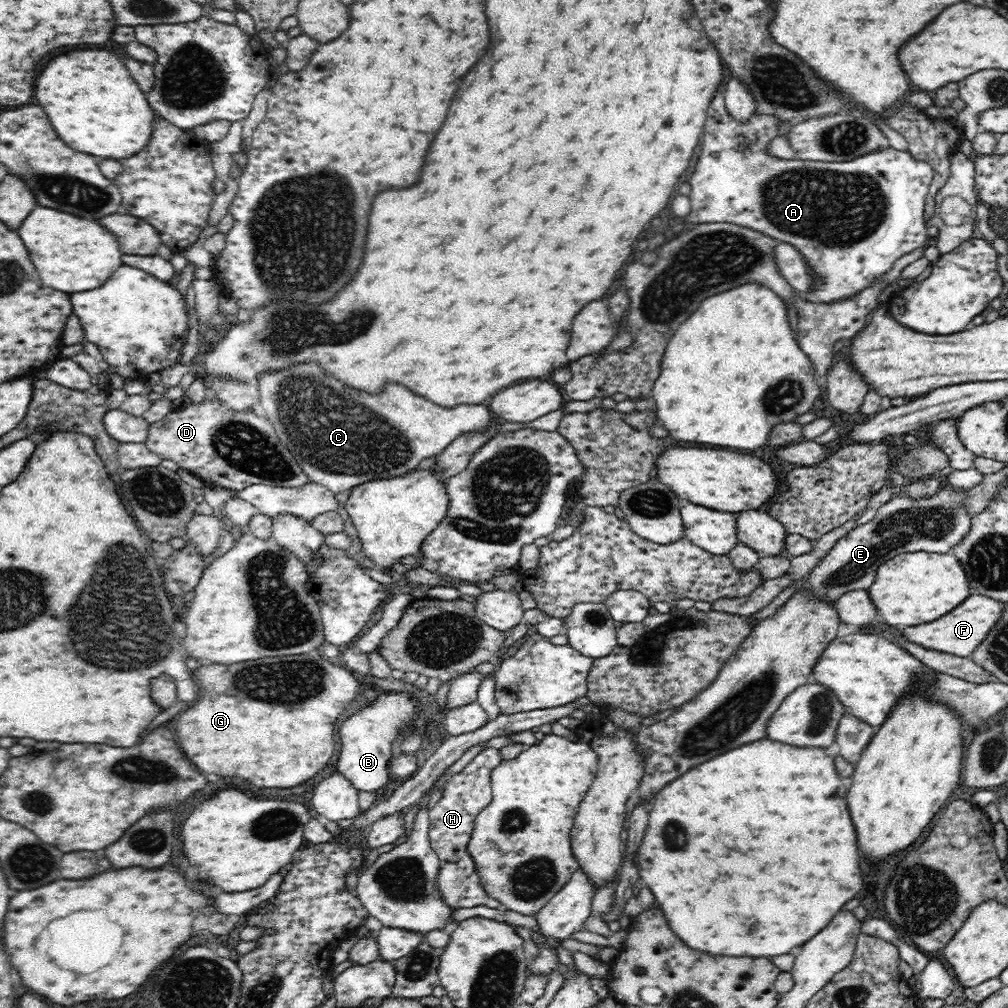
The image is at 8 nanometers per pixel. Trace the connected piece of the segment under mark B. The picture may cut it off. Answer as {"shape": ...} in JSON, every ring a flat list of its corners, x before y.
{"shape":[[384,692,371,706,350,716,340,726,342,747,336,762,336,772,346,777,359,792,373,792,385,787,393,778,389,772,389,762,400,728,410,726,410,720,416,718,416,710,416,700,410,698,407,692]]}

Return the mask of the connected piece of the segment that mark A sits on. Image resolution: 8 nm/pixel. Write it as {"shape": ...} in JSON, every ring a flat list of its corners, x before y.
{"shape":[[718,90,708,108,696,170,688,180,691,210,681,220,686,227,731,222,763,232,776,240,790,242,804,255,811,271,821,282,802,297,814,303,832,304,835,300,858,294,872,284,872,280,878,280,888,272,896,260,926,242,929,224,925,216,925,200,936,174,930,164,916,160,907,150,892,147,838,163,780,159,770,154,767,146,778,136,781,123,777,116,757,111,748,120,736,120,726,109,724,93]]}

